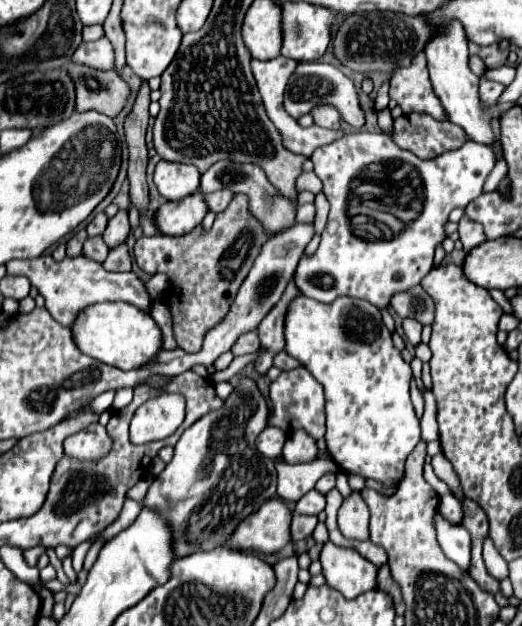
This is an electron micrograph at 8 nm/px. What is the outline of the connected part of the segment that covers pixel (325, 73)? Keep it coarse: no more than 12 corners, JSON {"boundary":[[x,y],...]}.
{"boundary":[[301,63],[289,79],[293,119],[335,105],[353,127],[365,123],[349,77],[327,63]]}

